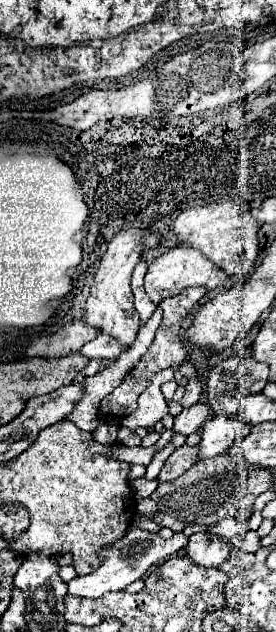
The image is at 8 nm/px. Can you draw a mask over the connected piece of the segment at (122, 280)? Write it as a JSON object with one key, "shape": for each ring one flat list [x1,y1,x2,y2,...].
{"shape":[[132,225,128,229,122,229,108,245,108,251,104,253,94,283,90,287,90,297,84,311,84,323,90,327,98,327,98,331,108,333,110,337,118,339,118,343,128,349,136,341,136,333,140,327,140,317,132,303,132,291,130,291,130,277,134,271,136,261,140,259,140,253,144,247,154,247,162,243,160,233,150,233,148,227]]}

